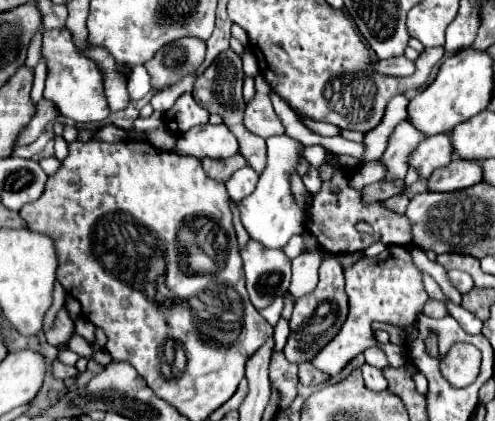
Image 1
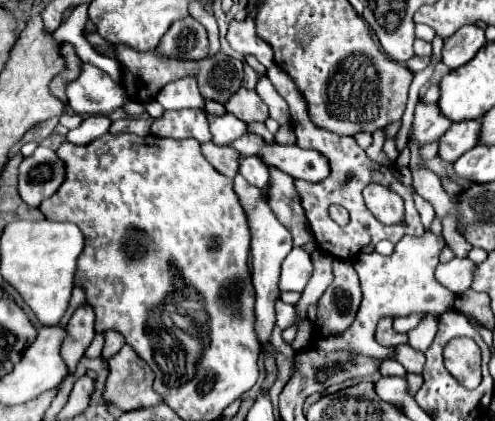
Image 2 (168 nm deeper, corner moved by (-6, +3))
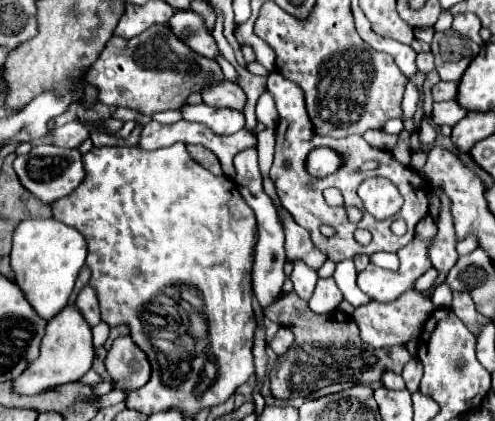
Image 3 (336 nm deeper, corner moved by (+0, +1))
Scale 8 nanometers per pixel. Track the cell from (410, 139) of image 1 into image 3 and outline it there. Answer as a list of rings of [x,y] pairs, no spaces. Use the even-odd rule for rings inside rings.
[[[458,101],[434,103],[434,123],[436,125],[456,125],[468,111],[458,105]]]

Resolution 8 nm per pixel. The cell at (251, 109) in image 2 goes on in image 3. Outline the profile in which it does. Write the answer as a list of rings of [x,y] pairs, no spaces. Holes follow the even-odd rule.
[[[230,81],[214,83],[212,87],[206,87],[204,91],[200,91],[200,95],[202,95],[202,101],[210,107],[230,107],[230,109],[242,111],[246,103],[244,91]]]

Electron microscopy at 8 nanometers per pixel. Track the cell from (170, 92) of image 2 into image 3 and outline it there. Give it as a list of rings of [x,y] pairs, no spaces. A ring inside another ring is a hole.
[[[204,103],[184,105],[182,115],[186,121],[196,121],[210,127],[216,135],[232,135],[244,127],[244,113],[232,109],[214,109]]]

